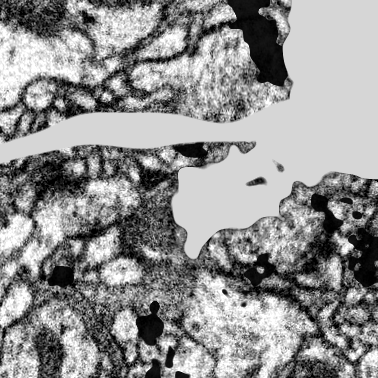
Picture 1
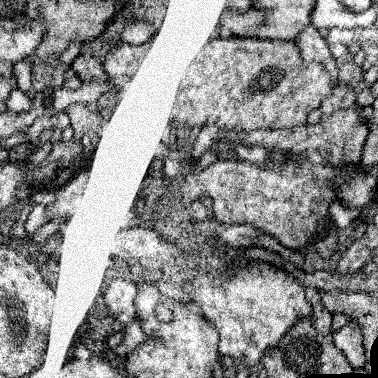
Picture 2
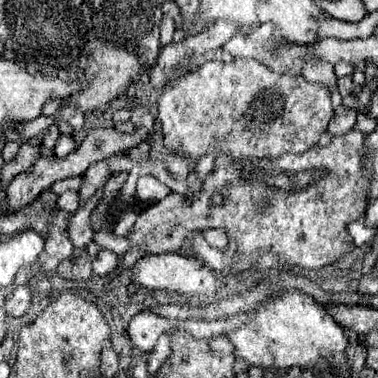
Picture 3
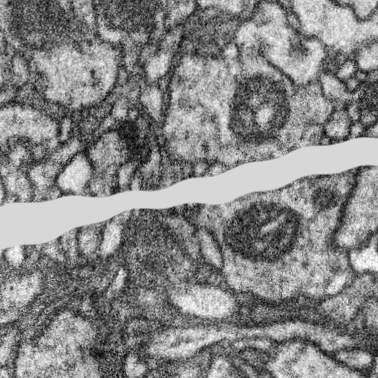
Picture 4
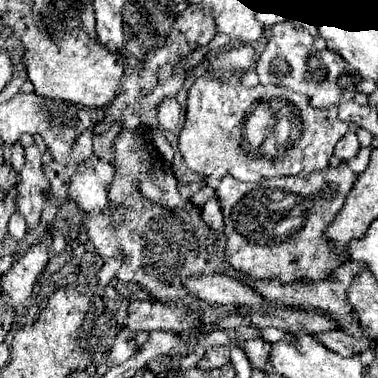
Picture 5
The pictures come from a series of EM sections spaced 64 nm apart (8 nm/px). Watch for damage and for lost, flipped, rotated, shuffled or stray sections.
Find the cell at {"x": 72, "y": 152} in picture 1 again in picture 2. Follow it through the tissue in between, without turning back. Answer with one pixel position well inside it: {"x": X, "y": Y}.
{"x": 19, "y": 102}

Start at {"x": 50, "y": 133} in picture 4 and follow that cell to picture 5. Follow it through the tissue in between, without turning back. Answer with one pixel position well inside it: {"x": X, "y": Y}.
{"x": 56, "y": 121}

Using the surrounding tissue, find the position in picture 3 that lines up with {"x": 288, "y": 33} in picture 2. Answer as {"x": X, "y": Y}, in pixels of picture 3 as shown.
{"x": 283, "y": 51}

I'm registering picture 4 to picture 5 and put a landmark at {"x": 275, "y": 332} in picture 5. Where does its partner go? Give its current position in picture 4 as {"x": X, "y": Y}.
{"x": 279, "y": 343}

